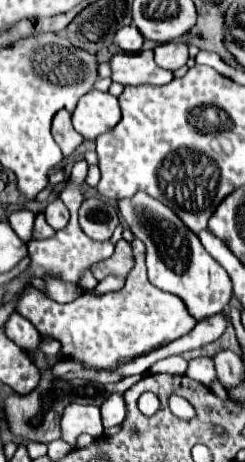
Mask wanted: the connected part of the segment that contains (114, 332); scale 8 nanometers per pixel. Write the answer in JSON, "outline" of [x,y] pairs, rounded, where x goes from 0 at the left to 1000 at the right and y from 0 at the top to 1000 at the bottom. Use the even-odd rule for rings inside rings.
{"outline":[[[547,519],[539,541],[555,576],[539,580],[498,628],[433,632],[416,641],[343,632],[286,658],[237,658],[196,654],[188,636],[114,619],[90,632],[65,671],[98,688],[114,688],[155,719],[212,727],[245,736],[245,745],[261,745],[245,762],[253,775],[302,775],[310,784],[384,801],[465,801],[482,797],[482,788],[514,788],[767,723],[800,706],[800,693],[767,680],[751,654],[727,641],[645,628],[604,610],[588,528],[571,519]]]}

